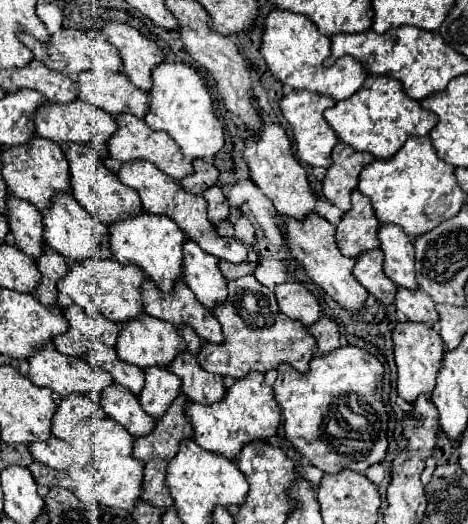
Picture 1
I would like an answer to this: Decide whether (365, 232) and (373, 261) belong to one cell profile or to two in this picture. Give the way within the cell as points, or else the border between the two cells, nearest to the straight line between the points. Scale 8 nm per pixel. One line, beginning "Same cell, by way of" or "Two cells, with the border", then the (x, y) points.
Two cells, with the border (356, 258), (359, 257), (359, 255), (362, 255), (363, 253), (372, 251), (373, 249), (380, 248)

